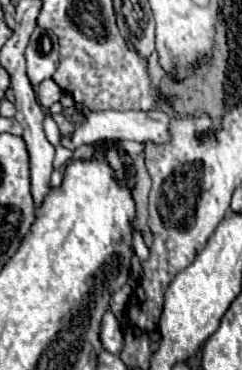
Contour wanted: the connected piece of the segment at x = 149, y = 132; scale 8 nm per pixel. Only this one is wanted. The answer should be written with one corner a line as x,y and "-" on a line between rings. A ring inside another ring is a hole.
117,110
91,112
87,122
79,124
73,134
61,138
61,144
69,150
75,150
81,144
95,144
99,140
137,140
137,142
167,144
171,140
169,120
171,118
159,110
149,110
149,112
117,112

